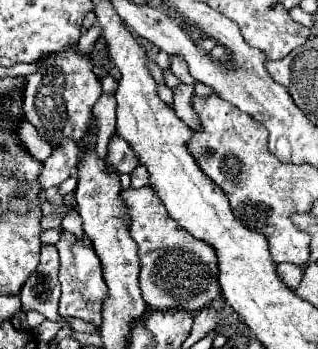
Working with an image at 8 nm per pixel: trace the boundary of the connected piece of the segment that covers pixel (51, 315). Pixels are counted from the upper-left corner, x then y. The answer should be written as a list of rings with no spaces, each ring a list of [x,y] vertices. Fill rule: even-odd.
[[[43,246],[39,266],[31,272],[31,276],[21,288],[21,302],[25,312],[37,310],[47,320],[53,322],[61,320],[57,312],[57,304],[59,304],[57,268],[59,268],[59,256],[55,246]]]

